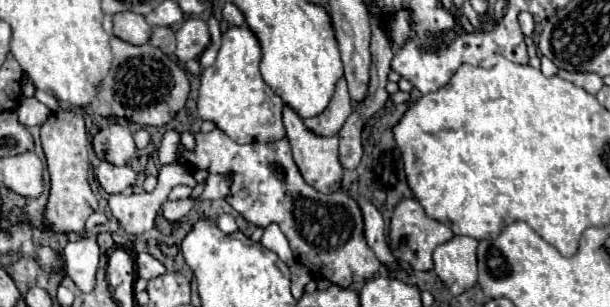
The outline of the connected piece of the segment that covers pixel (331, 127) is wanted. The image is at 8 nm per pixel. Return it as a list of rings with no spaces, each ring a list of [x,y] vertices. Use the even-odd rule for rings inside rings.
[[[340,78],[336,82],[336,90],[332,94],[332,100],[328,104],[328,108],[318,114],[318,116],[312,116],[312,118],[306,118],[304,124],[314,130],[316,134],[322,134],[322,136],[332,136],[332,134],[338,134],[338,130],[342,128],[344,120],[352,114],[352,100],[350,100],[350,94],[348,94],[348,86],[346,86],[346,78]]]

